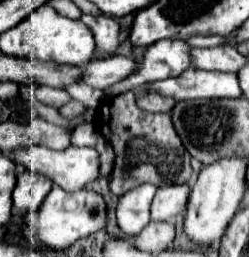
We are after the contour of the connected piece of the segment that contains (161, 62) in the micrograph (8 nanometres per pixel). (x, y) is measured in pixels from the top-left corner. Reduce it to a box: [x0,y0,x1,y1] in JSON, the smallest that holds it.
[104,39,190,97]

